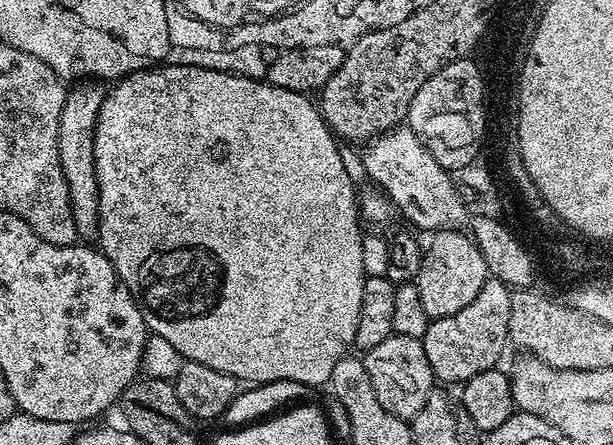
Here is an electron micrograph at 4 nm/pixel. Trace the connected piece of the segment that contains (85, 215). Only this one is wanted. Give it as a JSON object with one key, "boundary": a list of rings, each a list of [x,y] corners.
{"boundary":[[[77,80],[66,89],[63,112],[59,112],[59,164],[67,180],[71,212],[82,243],[97,242],[99,232],[99,180],[95,176],[95,124],[105,99],[106,87],[97,80]]]}

